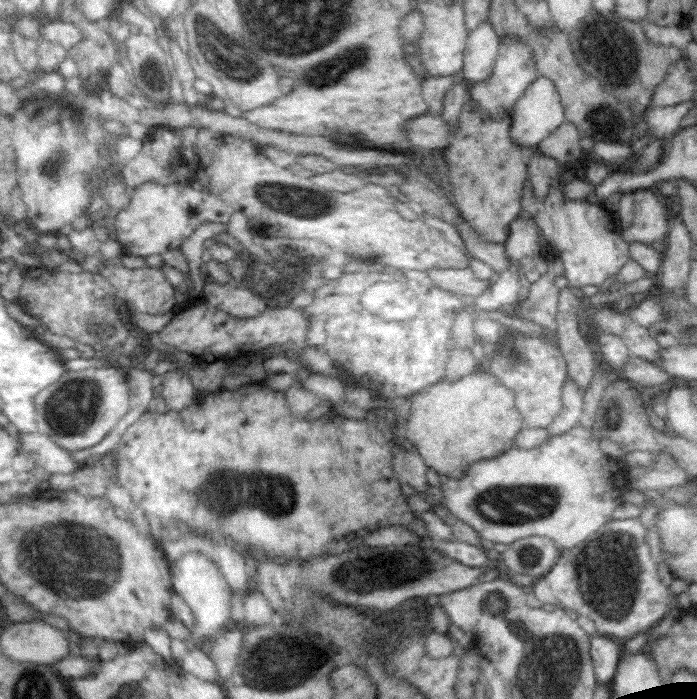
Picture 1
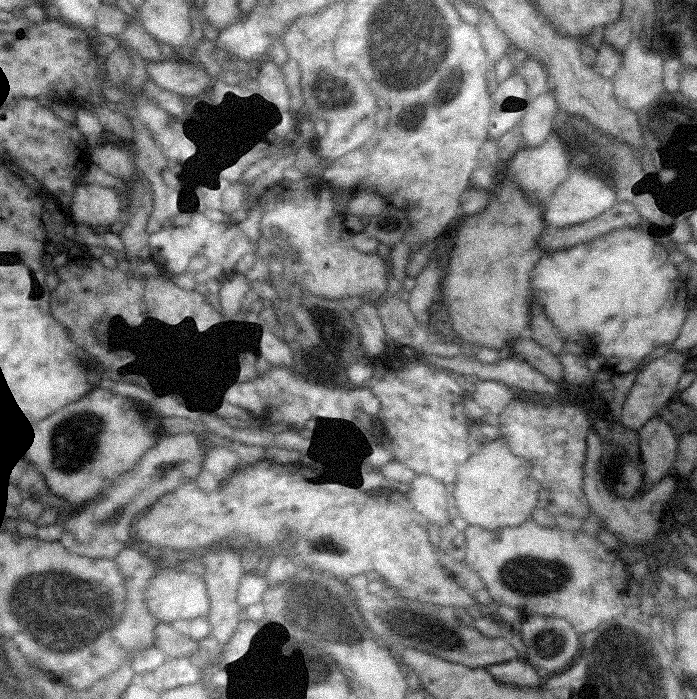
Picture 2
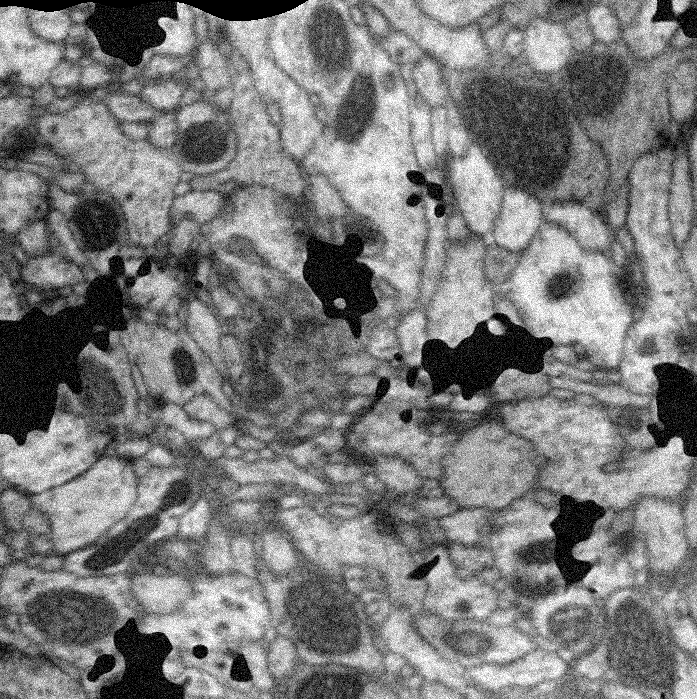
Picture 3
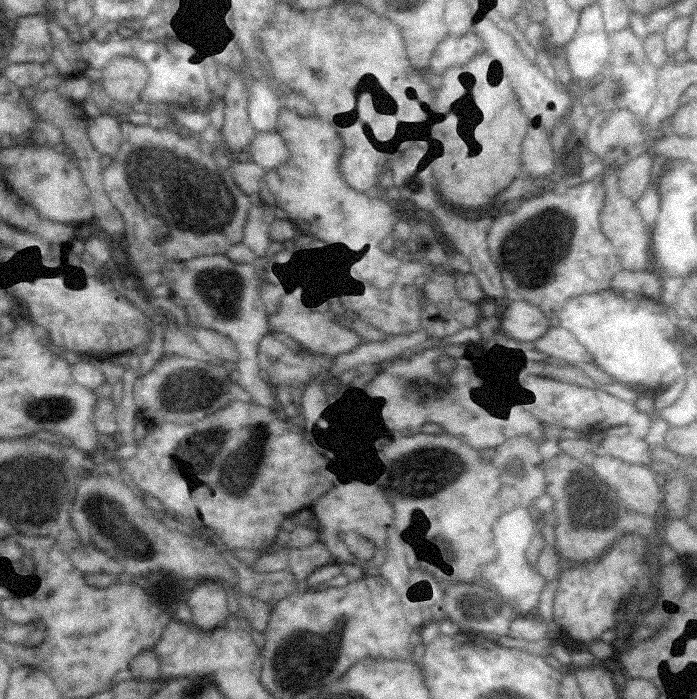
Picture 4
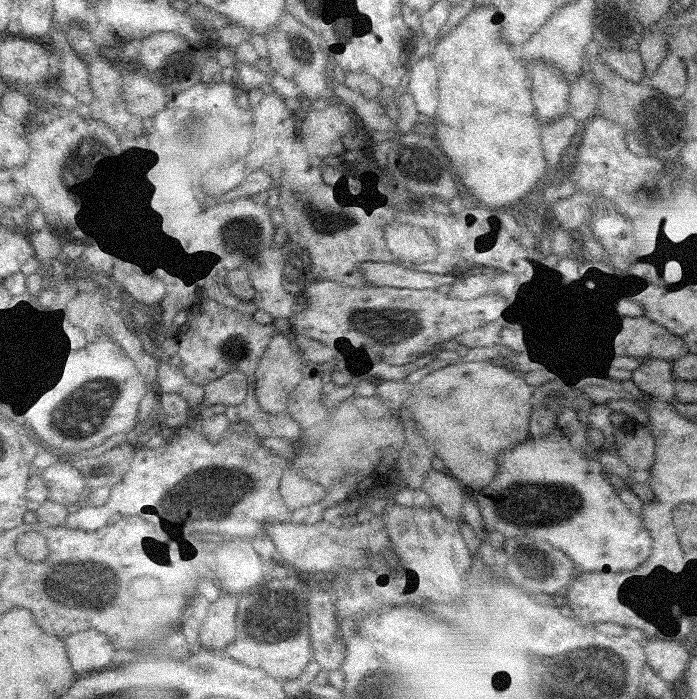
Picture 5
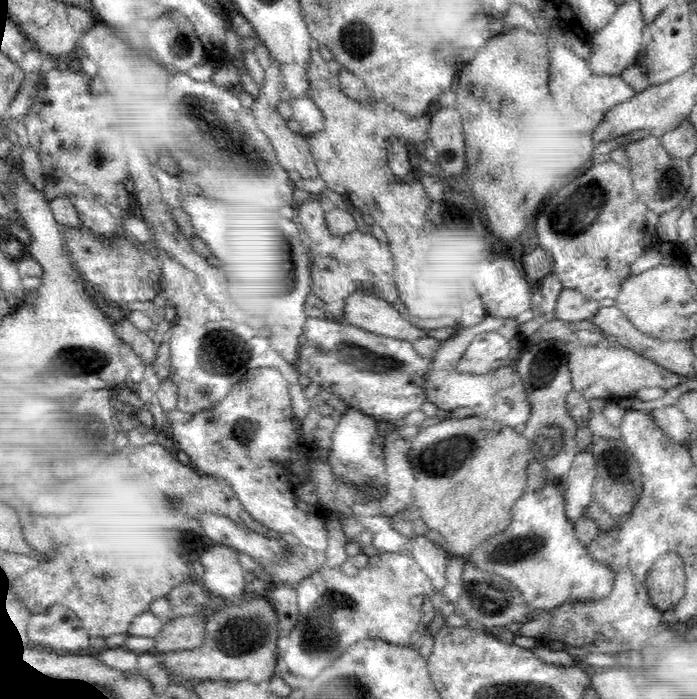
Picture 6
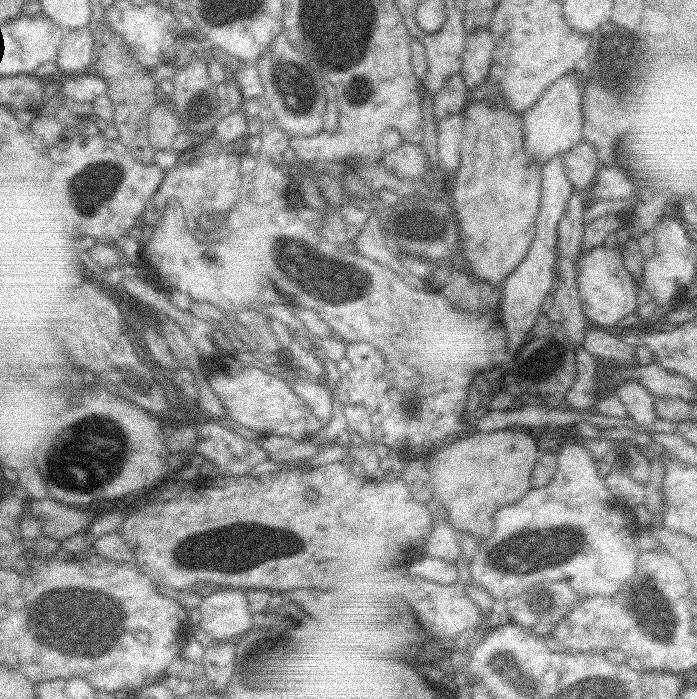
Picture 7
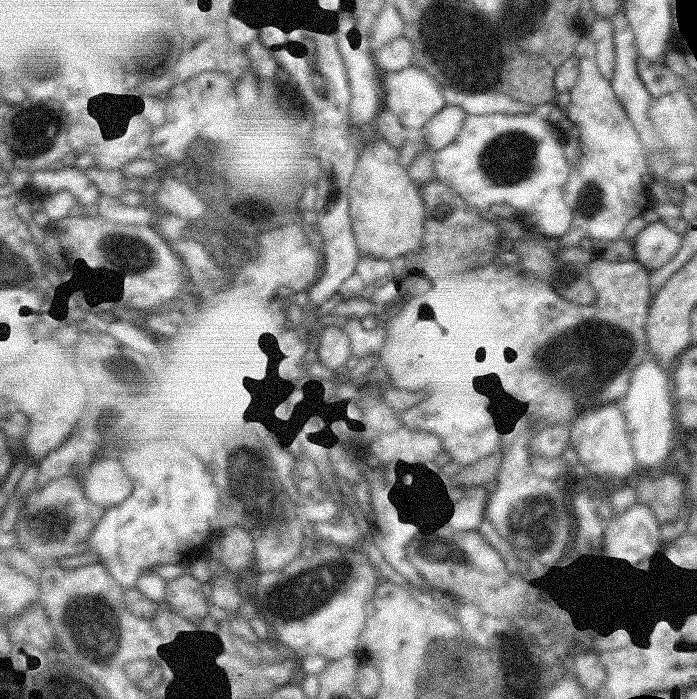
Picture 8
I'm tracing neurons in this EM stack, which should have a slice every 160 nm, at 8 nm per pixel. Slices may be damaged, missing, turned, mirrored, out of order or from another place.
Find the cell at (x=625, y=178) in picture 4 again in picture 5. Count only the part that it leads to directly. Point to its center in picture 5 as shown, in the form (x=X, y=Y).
(x=671, y=79)

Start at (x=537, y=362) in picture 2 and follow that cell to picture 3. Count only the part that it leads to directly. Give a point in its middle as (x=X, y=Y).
(x=553, y=367)

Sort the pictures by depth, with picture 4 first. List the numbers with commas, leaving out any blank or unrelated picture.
4, 6, 5, 7, 1, 2, 3, 8

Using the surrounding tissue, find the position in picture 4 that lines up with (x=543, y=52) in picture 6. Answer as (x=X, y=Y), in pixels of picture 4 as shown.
(x=509, y=83)

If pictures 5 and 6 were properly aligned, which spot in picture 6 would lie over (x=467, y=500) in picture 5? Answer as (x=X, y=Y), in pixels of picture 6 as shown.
(x=446, y=544)

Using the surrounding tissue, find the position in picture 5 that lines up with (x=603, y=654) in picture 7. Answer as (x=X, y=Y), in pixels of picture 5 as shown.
(x=600, y=626)

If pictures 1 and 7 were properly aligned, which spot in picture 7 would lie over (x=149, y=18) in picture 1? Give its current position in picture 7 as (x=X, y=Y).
(x=205, y=49)

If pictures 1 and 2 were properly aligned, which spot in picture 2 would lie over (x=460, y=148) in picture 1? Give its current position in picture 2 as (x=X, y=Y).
(x=493, y=213)

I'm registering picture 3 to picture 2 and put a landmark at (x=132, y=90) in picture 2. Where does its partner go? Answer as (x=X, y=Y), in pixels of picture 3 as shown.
(x=87, y=138)

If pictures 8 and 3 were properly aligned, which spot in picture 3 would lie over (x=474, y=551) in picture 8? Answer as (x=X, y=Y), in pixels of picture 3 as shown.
(x=520, y=645)

